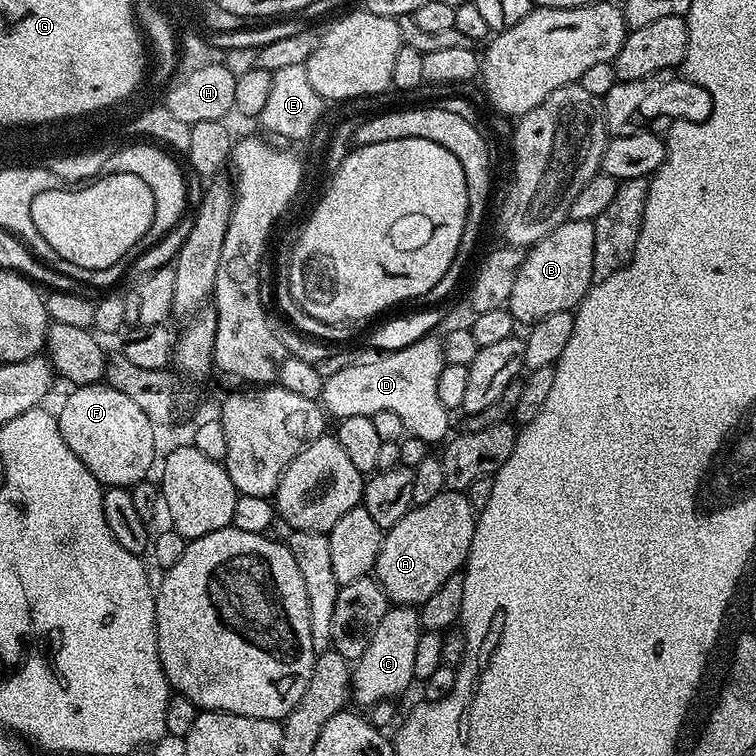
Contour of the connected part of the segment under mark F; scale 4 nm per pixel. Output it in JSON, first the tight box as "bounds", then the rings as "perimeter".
{"bounds":[58,382,157,489],"perimeter":[[[107,382],[73,387],[71,391],[58,411],[58,419],[66,446],[78,454],[86,470],[109,488],[131,489],[132,485],[149,479],[148,471],[156,460],[157,432],[150,418],[126,394],[114,390]]]}

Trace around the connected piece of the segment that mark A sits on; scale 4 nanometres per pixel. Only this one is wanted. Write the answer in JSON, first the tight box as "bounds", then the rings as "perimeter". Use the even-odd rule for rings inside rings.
{"bounds":[374,490,477,606],"perimeter":[[[446,490],[438,494],[438,498],[430,498],[430,502],[418,504],[410,511],[398,518],[392,528],[384,533],[386,546],[380,547],[380,553],[376,559],[374,579],[380,583],[384,593],[388,595],[393,605],[406,604],[419,606],[446,582],[446,578],[457,575],[468,561],[470,554],[470,542],[474,542],[474,530],[476,529],[477,509],[472,509],[472,504],[467,500],[465,493],[460,490]]]}

